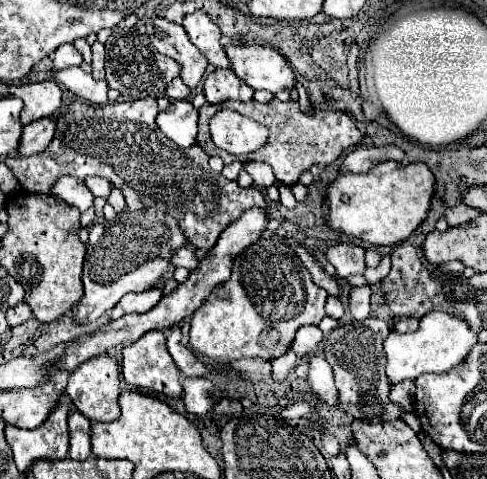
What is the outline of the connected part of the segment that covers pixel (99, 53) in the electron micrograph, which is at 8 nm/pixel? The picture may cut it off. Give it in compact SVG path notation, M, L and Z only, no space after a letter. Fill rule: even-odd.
M95 42L93 46L93 78L105 80L105 48L101 42Z

